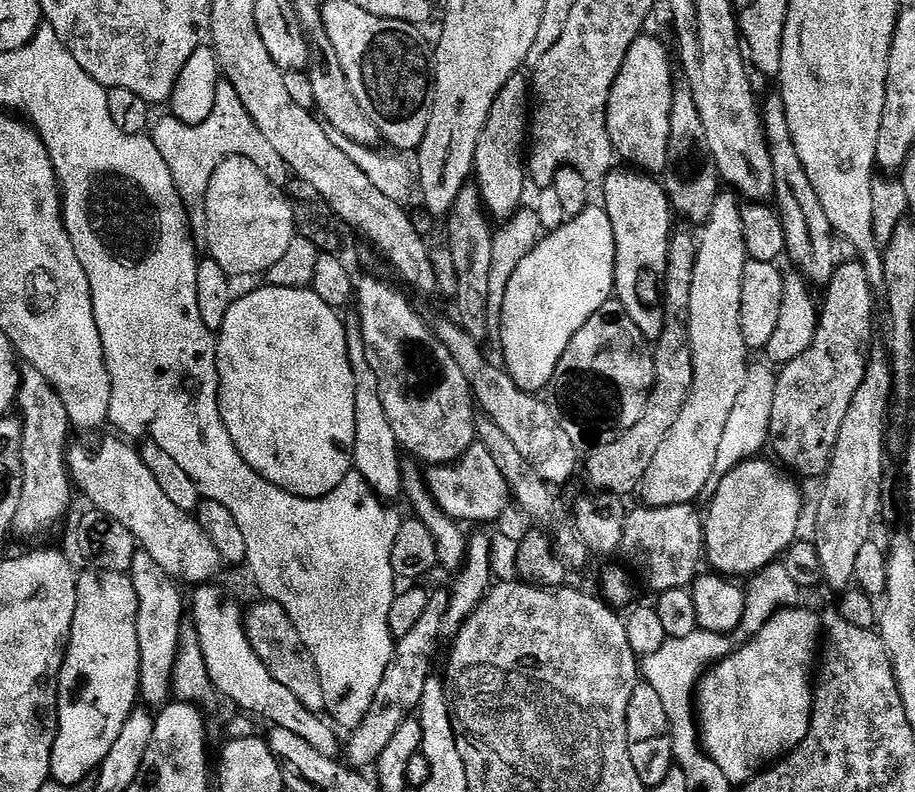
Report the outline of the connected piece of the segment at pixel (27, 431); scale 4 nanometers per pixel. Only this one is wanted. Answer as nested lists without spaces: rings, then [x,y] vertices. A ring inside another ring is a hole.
[[[31,366],[23,369],[16,404],[22,417],[22,498],[18,498],[12,532],[20,536],[44,536],[63,522],[74,497],[72,477],[68,474],[68,432],[71,433],[73,427],[54,386]]]

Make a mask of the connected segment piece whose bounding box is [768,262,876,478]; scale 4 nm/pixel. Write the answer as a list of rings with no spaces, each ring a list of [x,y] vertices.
[[[859,262],[841,263],[825,292],[828,293],[824,296],[814,342],[806,354],[794,358],[776,372],[774,406],[770,410],[768,444],[776,451],[775,459],[785,469],[793,468],[788,470],[797,477],[820,478],[827,473],[846,410],[850,410],[850,402],[866,378],[868,358],[874,347],[872,311],[876,300],[863,266]]]

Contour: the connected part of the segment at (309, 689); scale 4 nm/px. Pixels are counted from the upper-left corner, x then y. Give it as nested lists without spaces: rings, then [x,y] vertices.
[[[261,599],[259,603],[249,612],[247,609],[242,616],[246,638],[250,638],[254,654],[262,658],[262,666],[266,666],[266,670],[274,674],[275,680],[282,682],[282,686],[286,686],[286,690],[290,690],[290,694],[294,694],[294,698],[298,698],[298,702],[306,706],[306,710],[323,713],[326,709],[326,698],[322,690],[322,678],[306,642],[302,642],[302,634],[298,634],[294,622],[290,622],[290,614],[286,614],[282,606],[265,599]]]

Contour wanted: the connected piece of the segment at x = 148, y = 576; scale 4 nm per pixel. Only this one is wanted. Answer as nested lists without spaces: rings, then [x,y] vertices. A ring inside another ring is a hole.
[[[137,550],[127,575],[134,582],[134,594],[138,594],[138,654],[140,655],[139,699],[149,709],[159,710],[169,703],[172,696],[174,662],[180,645],[180,630],[184,618],[182,608],[186,596],[180,593],[181,585],[150,554]]]

